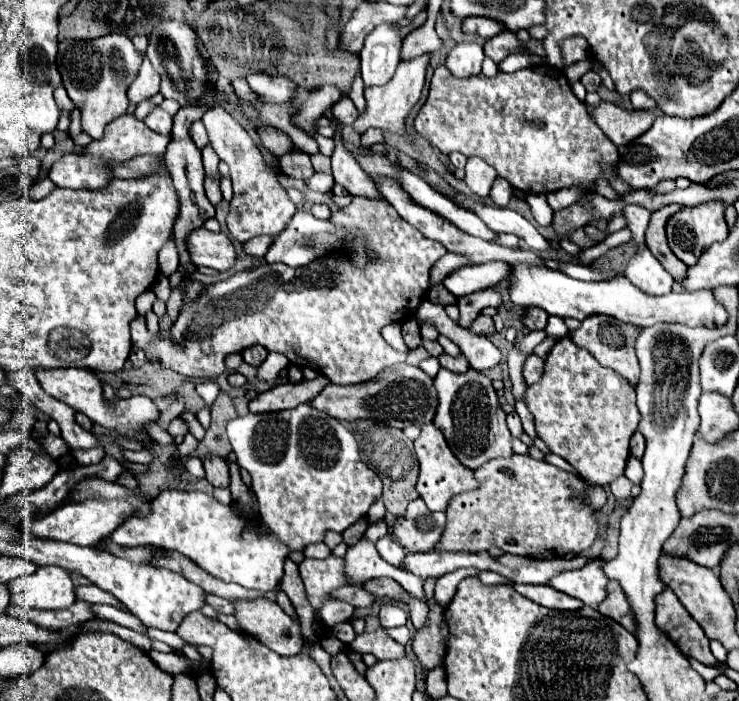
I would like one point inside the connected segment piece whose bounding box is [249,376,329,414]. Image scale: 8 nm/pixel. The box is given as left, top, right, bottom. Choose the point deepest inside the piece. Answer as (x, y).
(287, 395)

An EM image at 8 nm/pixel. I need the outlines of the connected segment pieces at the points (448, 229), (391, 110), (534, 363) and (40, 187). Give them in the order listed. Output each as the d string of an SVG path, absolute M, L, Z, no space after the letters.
M377 184L377 188L379 188L379 190L383 192L383 196L395 206L397 214L399 214L405 222L409 222L411 226L415 226L425 238L431 238L431 240L441 242L441 244L447 248L447 252L465 256L465 258L469 258L469 260L475 262L475 264L483 264L483 262L491 262L494 260L500 260L507 263L529 262L529 264L535 264L535 266L541 266L541 264L543 264L543 258L539 258L539 254L535 254L533 250L517 252L517 250L504 248L498 244L493 244L493 242L487 242L487 240L469 236L469 234L465 234L463 230L457 230L455 224L449 224L447 220L435 216L433 212L429 212L429 210L425 210L425 208L419 208L419 206L415 206L415 204L411 204L411 202L407 202L407 196L405 196L397 186L393 186L393 184Z
M423 54L409 62L401 62L395 76L387 84L379 86L379 88L365 88L367 104L365 104L365 110L359 114L359 118L353 124L355 132L363 134L367 128L381 128L381 130L389 130L393 134L403 136L407 142L415 142L415 138L405 132L405 118L409 116L409 112L413 110L413 106L417 104L417 100L421 96L427 64L429 64L429 54Z
M531 354L529 360L525 362L523 376L525 376L525 380L527 380L529 386L535 384L537 380L541 380L541 376L543 376L543 364L545 364L545 362L543 362L539 356L535 356L535 354Z
M45 178L45 180L41 180L41 182L37 182L37 184L33 184L33 186L29 188L29 196L31 196L33 200L45 198L45 196L49 196L49 192L55 190L55 188L57 188L57 186L55 186L49 178Z

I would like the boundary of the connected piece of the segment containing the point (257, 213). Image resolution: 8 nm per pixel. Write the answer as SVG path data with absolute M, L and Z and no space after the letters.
M215 108L203 114L203 124L209 132L209 144L221 160L229 164L229 176L233 180L233 198L229 202L227 230L237 242L247 242L257 234L277 236L297 212L297 206L289 200L287 190L279 184L277 172L271 170L251 134L223 108Z

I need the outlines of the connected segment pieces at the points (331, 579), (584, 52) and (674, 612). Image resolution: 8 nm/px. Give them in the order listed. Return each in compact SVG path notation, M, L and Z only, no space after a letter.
M305 558L299 564L299 572L307 590L307 598L315 610L319 610L327 602L327 592L331 588L339 588L347 584L343 576L343 558L325 558L325 560L309 560Z
M571 36L571 38L565 38L559 42L561 46L561 54L563 54L563 64L569 66L577 60L587 60L591 58L589 56L589 44L583 36Z
M665 588L657 596L655 622L669 634L669 638L675 642L677 648L681 648L687 658L717 666L717 660L709 650L709 638L705 636L703 628L695 620L691 620L691 616L687 616L687 610L671 592L671 588Z

